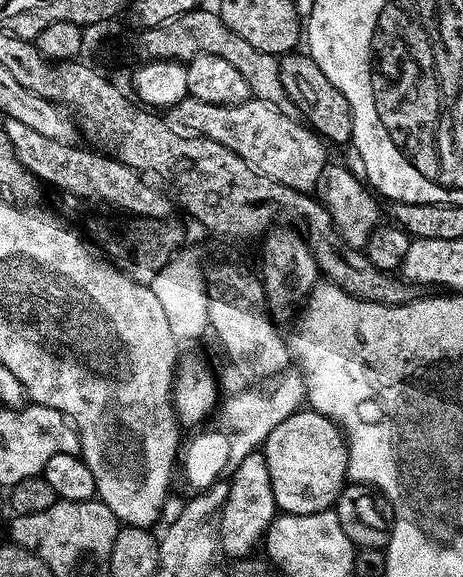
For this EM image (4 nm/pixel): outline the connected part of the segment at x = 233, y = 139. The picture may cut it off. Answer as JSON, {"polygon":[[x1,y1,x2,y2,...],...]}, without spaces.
{"polygon":[[189,97,183,99,178,105,167,108,166,118,169,125,183,131,185,135,199,135,210,141,218,141,218,145,226,145,226,149,238,153,238,157,242,157,266,177,274,177,274,181,301,193,311,192,308,190,315,183,317,186,318,179,315,179,315,175,323,176,326,164,329,162,329,160,327,161,327,149,329,150,329,148,326,146,325,140,312,127,301,122,299,118,291,119,275,102,267,103,261,99,250,97,241,103,214,105,210,101]]}

